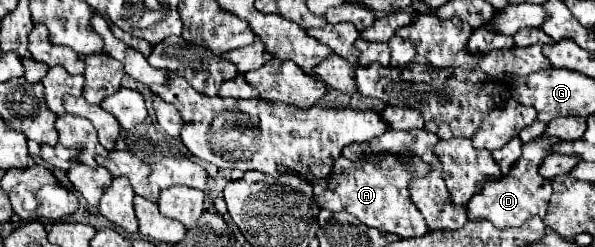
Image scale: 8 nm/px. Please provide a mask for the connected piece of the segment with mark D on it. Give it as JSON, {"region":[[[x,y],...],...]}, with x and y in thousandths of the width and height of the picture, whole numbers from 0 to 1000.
{"region":[[[909,547],[899,571],[882,579],[879,628],[862,668],[862,692],[855,709],[845,709],[842,725],[835,725],[835,741],[815,741],[815,757],[802,789],[795,789],[795,806],[785,822],[785,879],[792,895],[818,887],[835,927],[872,919],[889,879],[899,879],[899,870],[916,879],[916,854],[919,854],[919,830],[926,806],[926,733],[919,717],[906,709],[906,676],[933,579],[939,579],[939,563],[923,555],[923,547]]]}

